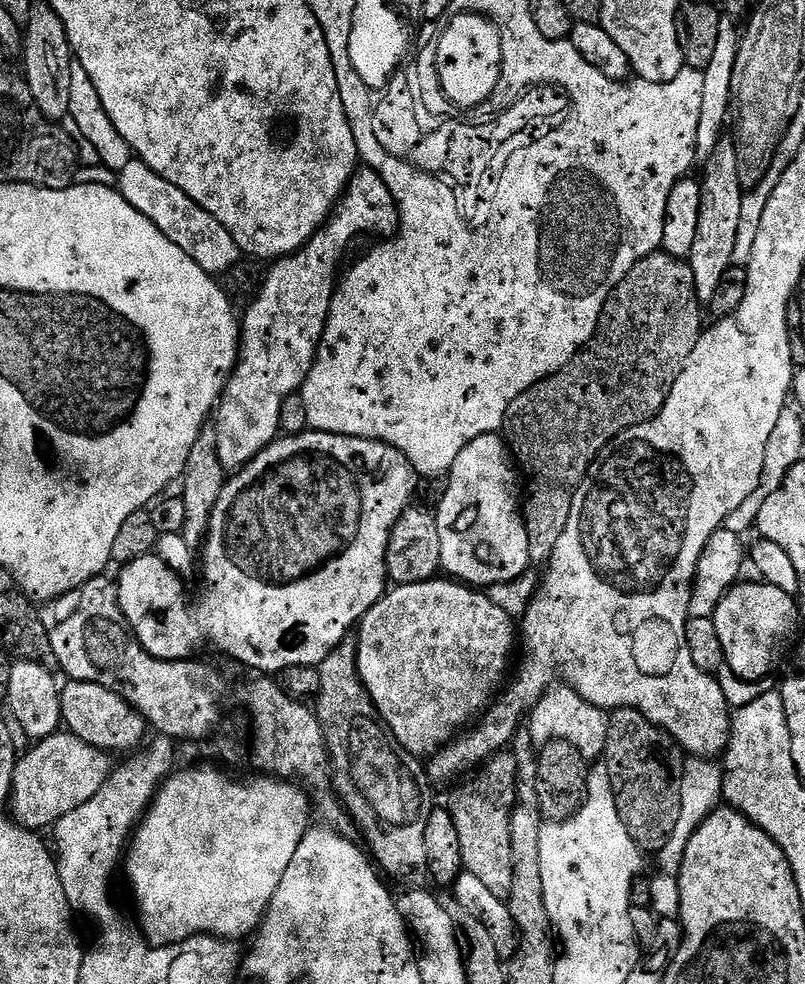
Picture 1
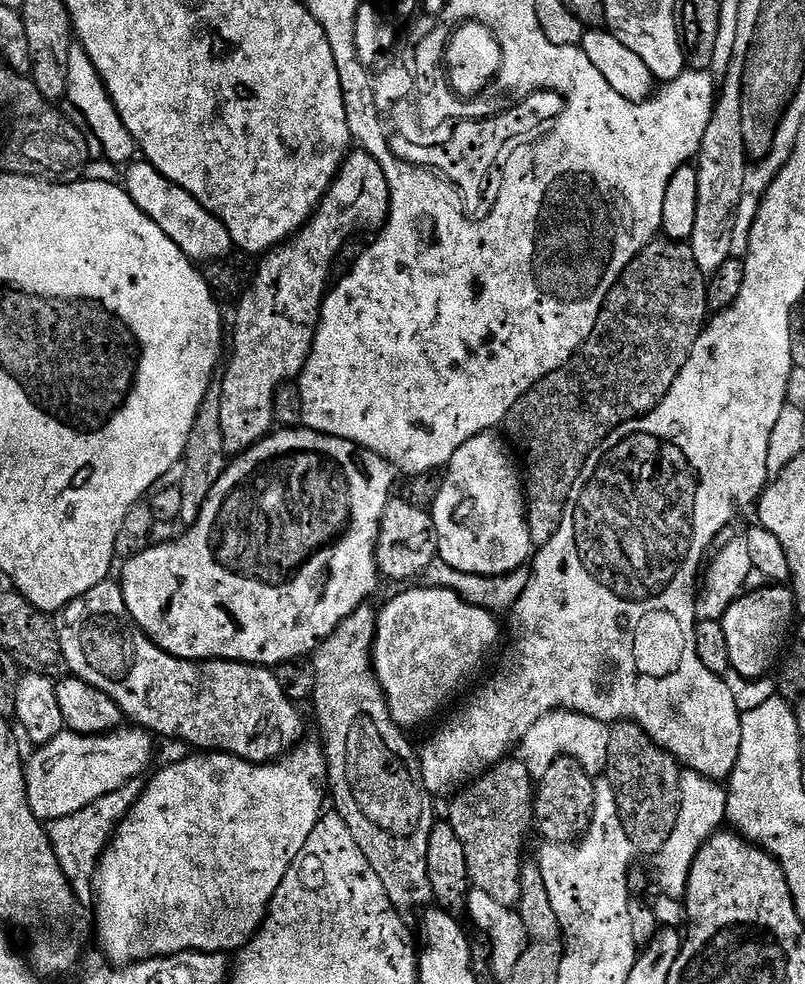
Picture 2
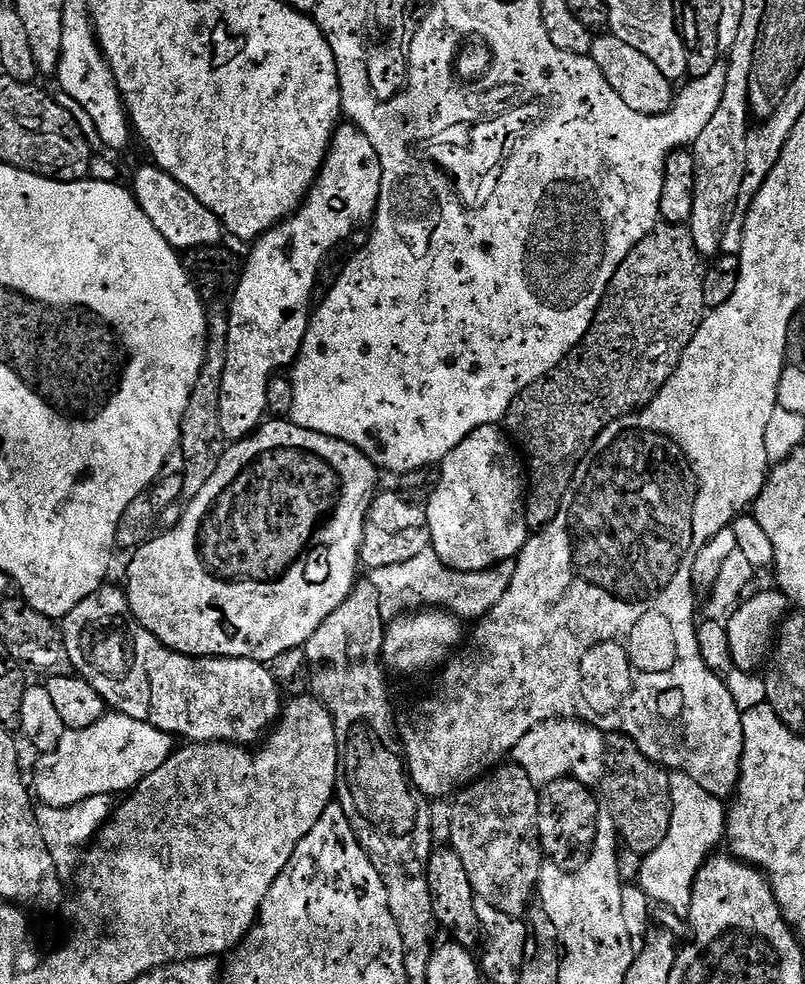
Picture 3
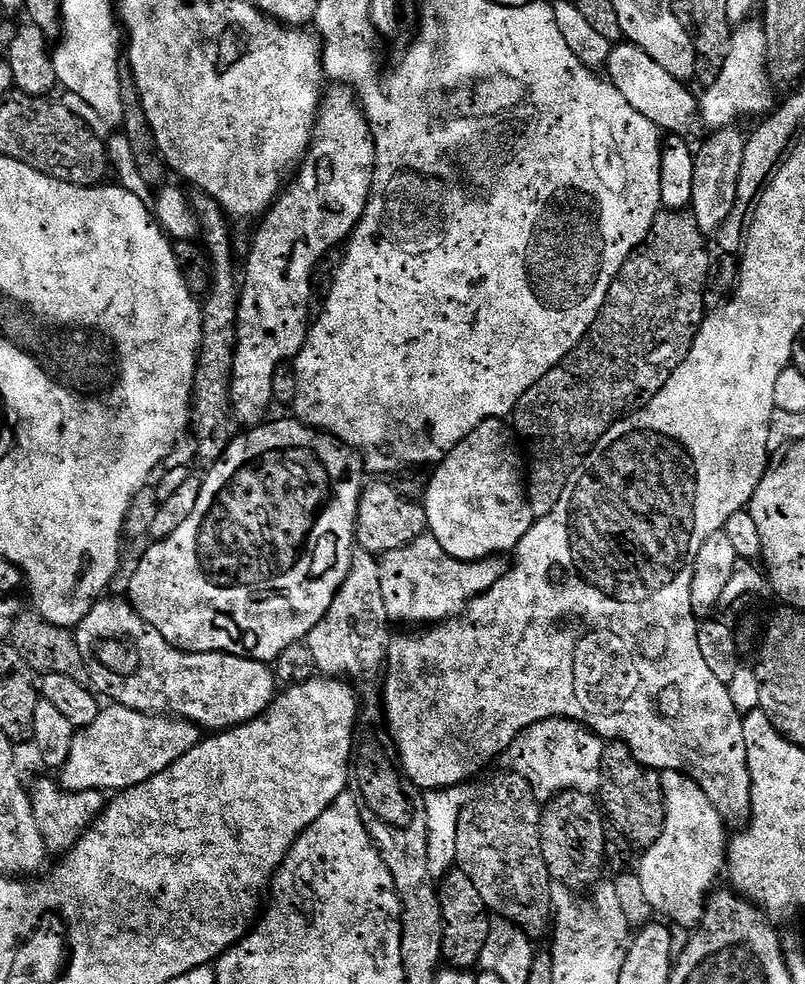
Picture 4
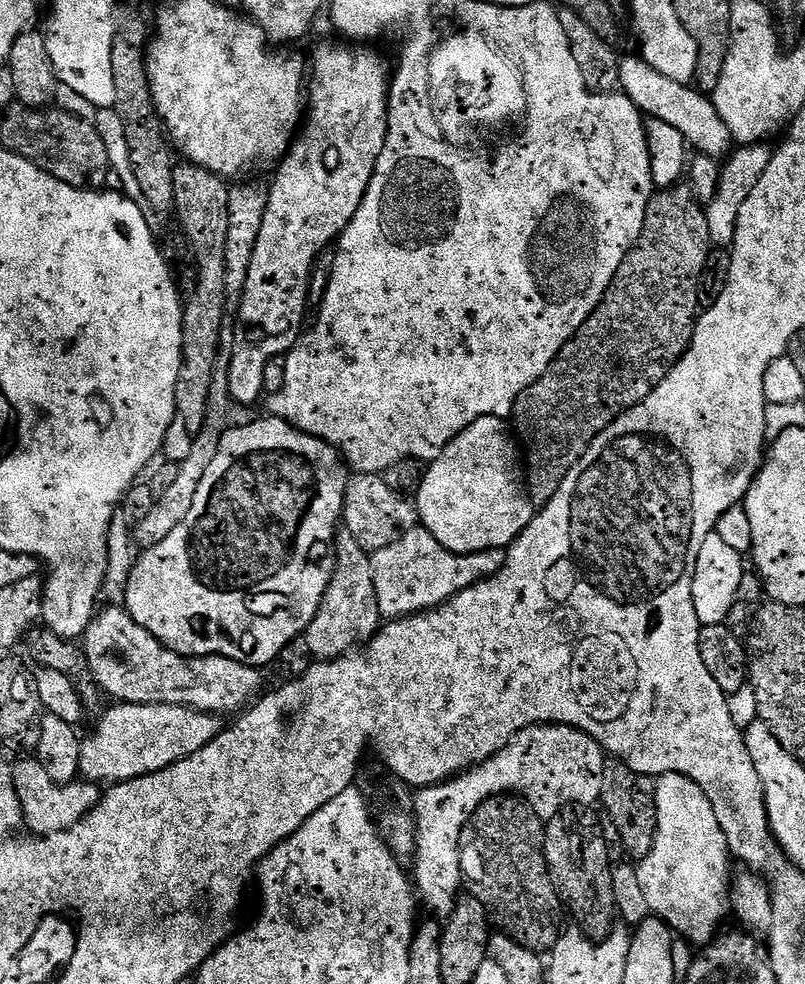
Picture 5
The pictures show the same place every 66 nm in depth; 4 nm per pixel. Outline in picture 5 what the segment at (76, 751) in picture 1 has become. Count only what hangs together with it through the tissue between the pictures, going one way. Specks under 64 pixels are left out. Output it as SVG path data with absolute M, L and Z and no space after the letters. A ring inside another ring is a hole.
M117 703L96 724L89 736L83 737L80 746L80 776L85 781L101 786L120 784L158 770L166 770L174 762L184 760L190 754L198 754L202 746L211 742L222 731L221 717L210 712L199 712L196 708L183 708L169 704L125 704Z

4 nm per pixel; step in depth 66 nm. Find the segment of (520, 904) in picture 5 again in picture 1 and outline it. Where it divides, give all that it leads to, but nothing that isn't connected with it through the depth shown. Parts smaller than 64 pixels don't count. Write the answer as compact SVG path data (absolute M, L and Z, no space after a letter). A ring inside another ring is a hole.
M508 750L497 752L471 779L464 782L469 784L459 785L460 793L450 803L454 826L458 826L458 838L462 841L465 869L503 900L507 900L514 886L514 850L510 830L519 780L515 756Z

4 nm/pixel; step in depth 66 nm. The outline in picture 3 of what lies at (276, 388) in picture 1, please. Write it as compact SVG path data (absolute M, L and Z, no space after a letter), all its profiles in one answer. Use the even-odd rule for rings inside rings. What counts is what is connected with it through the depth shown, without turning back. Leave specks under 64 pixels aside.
M344 122L337 127L336 133L332 136L332 145L328 147L328 157L324 160L324 165L320 167L320 173L313 184L312 189L308 192L308 197L300 205L297 212L282 221L282 223L271 228L265 236L261 236L259 240L251 245L252 253L248 256L248 265L244 268L244 274L240 278L240 285L236 288L236 293L230 301L230 318L229 318L229 340L228 353L226 354L226 370L222 377L221 390L221 410L220 421L222 422L222 434L225 441L235 442L237 440L245 440L251 436L261 424L265 423L268 412L268 383L272 380L272 375L279 368L284 370L291 369L295 364L297 356L302 350L302 342L308 333L308 321L314 311L314 300L312 304L312 295L316 292L316 279L320 276L320 267L324 264L328 252L332 252L355 228L360 228L364 223L371 221L376 214L376 207L380 202L380 191L382 190L382 162L378 158L378 150L376 149L376 141L369 135L363 127L357 126L351 122Z

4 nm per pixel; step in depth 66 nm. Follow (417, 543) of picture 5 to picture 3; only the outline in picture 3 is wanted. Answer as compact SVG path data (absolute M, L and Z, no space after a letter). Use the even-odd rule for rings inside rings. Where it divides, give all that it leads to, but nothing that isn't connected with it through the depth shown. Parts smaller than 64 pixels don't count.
M431 547L395 566L373 569L368 579L378 590L379 606L386 622L407 615L410 611L424 608L437 608L452 613L462 620L483 619L502 600L517 573L516 560L507 559L484 571L458 571L438 558Z

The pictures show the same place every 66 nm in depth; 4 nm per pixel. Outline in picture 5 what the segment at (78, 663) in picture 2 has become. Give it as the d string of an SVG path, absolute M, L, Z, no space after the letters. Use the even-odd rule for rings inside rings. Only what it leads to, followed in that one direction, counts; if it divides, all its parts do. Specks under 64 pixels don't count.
M123 607L105 608L105 612L104 609L97 611L92 618L92 625L84 631L82 647L92 671L92 679L107 695L109 692L113 696L113 701L125 704L169 704L196 708L199 712L225 714L247 709L261 695L259 667L234 662L225 656L180 656L158 642L150 630L138 626L138 622L134 622L134 618Z

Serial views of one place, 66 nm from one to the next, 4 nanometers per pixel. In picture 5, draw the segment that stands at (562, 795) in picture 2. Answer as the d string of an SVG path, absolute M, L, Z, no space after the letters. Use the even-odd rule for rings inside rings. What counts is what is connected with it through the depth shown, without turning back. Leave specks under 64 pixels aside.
M569 806L563 808L554 819L547 821L545 830L544 830L544 853L546 854L546 862L548 863L548 873L550 874L550 878L552 879L552 885L554 886L554 890L560 896L560 903L563 905L565 909L568 908L572 911L572 916L577 925L583 931L587 932L589 937L593 941L600 942L605 939L613 931L614 925L612 925L612 916L614 920L614 913L616 912L616 903L614 902L614 886L612 885L612 869L614 865L610 862L610 858L607 857L606 843L602 834L602 826L599 824L599 818L595 811L593 811L591 807L588 806Z

